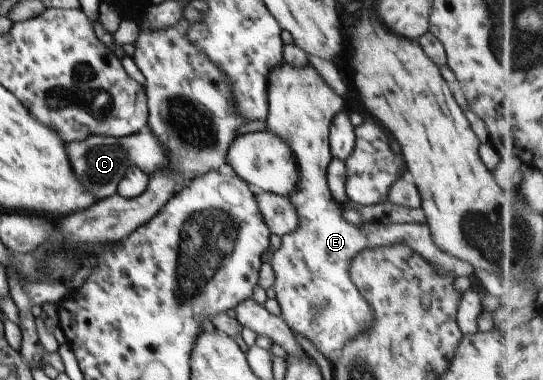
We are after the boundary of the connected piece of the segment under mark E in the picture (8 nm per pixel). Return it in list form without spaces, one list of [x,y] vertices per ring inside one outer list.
[[[282,61],[276,68],[273,68],[267,76],[267,101],[267,130],[288,142],[301,172],[297,191],[288,197],[296,209],[299,224],[293,233],[281,238],[280,248],[271,254],[269,260],[275,272],[273,288],[276,292],[276,300],[281,306],[281,316],[292,332],[309,338],[328,360],[333,360],[349,340],[352,340],[359,332],[365,331],[372,324],[374,313],[366,299],[362,298],[349,273],[351,260],[356,256],[356,253],[367,248],[406,243],[428,262],[431,262],[440,272],[450,273],[454,278],[473,275],[475,268],[469,262],[440,250],[435,245],[427,224],[380,225],[379,223],[366,223],[362,224],[364,228],[361,230],[359,226],[344,221],[342,210],[331,197],[326,178],[326,167],[333,157],[329,145],[329,128],[332,119],[343,110],[344,100],[335,90],[332,90],[332,87],[309,62],[307,65],[295,67]]]

